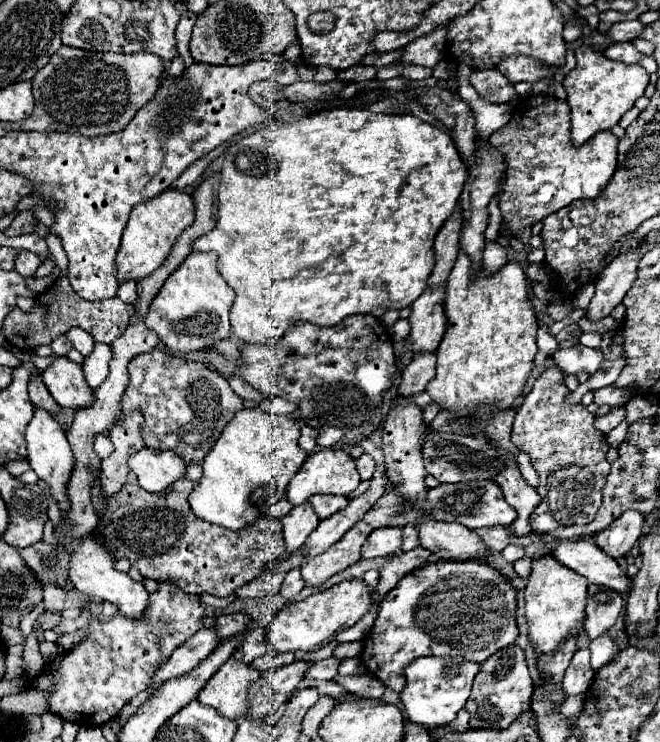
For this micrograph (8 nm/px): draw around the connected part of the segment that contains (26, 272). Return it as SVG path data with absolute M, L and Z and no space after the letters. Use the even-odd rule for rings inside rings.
M18 250L16 254L16 270L22 274L22 276L32 276L36 272L36 268L40 266L40 258L30 252L30 250Z

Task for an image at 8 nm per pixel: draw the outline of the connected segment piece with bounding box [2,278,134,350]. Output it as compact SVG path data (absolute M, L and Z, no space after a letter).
M66 278L56 279L50 288L36 298L36 308L32 312L22 312L20 308L12 310L6 320L4 320L4 336L6 340L20 348L20 350L34 350L40 344L50 344L52 340L60 336L60 330L68 330L72 326L80 326L88 330L96 342L106 342L111 344L116 336L120 336L126 330L126 324L134 312L134 306L110 298L110 300L100 300L100 302L88 302L82 300L78 294L74 294L69 280Z

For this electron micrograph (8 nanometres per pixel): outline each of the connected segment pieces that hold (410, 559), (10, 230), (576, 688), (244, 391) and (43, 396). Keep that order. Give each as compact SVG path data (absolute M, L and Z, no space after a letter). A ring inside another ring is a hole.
M414 548L410 552L402 552L400 556L390 558L382 570L380 570L380 582L378 582L378 596L382 598L390 588L394 588L398 584L398 580L406 574L410 574L414 568L418 568L422 562L428 560L428 550L426 548Z
M30 210L18 212L18 216L12 220L12 224L4 230L6 236L22 236L34 232L34 214Z
M580 648L580 650L576 650L576 654L564 674L562 694L568 698L568 696L576 696L576 694L586 692L592 678L594 678L594 670L590 666L590 650Z
M230 376L228 378L228 384L230 384L230 388L240 396L240 398L248 398L248 400L254 400L254 402L262 402L264 400L264 396L258 392L258 390L254 390L250 384L246 384L242 378L238 378L238 376Z
M36 374L36 376L30 378L28 392L30 392L30 400L32 400L34 406L44 408L44 410L48 410L48 412L58 412L58 410L60 410L60 406L54 402L54 398L52 398L50 392L48 392L48 388L44 386L40 374Z

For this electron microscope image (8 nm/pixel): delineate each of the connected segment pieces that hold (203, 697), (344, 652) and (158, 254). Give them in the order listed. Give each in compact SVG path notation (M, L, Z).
M238 650L220 670L208 680L208 684L200 690L198 702L204 706L216 708L222 716L236 720L246 716L250 708L248 702L248 686L260 678L260 672L242 662L242 652Z
M362 640L350 643L341 643L334 651L334 656L336 656L338 660L342 660L342 658L359 658L362 654L362 650L364 650L364 648L361 648L362 644Z
M166 190L160 196L154 196L152 200L146 200L138 206L134 206L130 220L124 228L122 244L116 254L116 280L118 284L126 280L142 280L150 276L156 268L160 268L170 254L178 234L182 234L184 228L188 228L194 222L194 206L192 196L178 192L178 190Z

